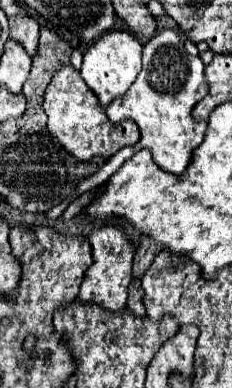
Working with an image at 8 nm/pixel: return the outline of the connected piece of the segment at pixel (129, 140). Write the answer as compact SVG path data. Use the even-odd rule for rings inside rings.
M64 66L52 76L52 82L46 88L44 94L44 112L48 114L48 130L58 142L74 156L76 160L88 162L96 156L110 158L124 146L134 146L140 140L140 130L134 122L126 120L122 124L112 124L104 112L104 108L98 104L98 98L86 88L86 82L80 78L78 72L72 70L72 66Z

